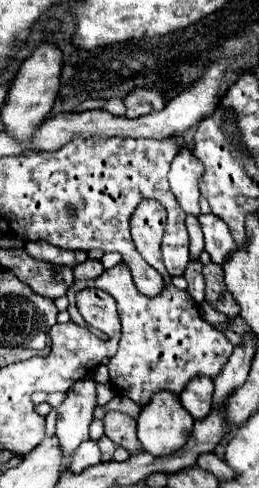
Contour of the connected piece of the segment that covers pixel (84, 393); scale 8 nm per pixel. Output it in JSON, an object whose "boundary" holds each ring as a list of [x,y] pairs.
{"boundary":[[[87,376],[83,380],[77,380],[73,388],[67,390],[67,398],[57,408],[57,432],[63,446],[63,466],[61,472],[65,472],[67,456],[89,438],[89,424],[93,420],[93,410],[97,406],[97,394],[95,394],[95,378]]]}

